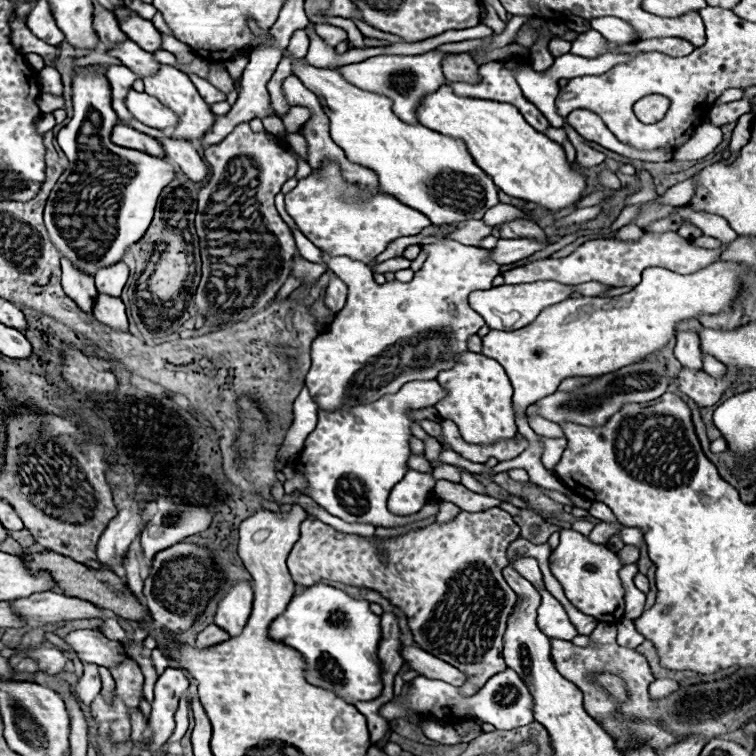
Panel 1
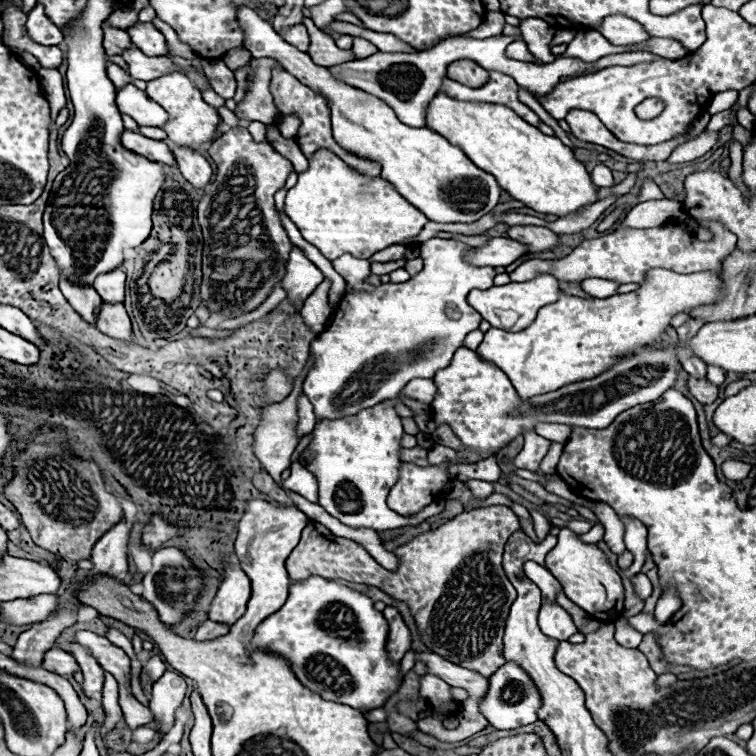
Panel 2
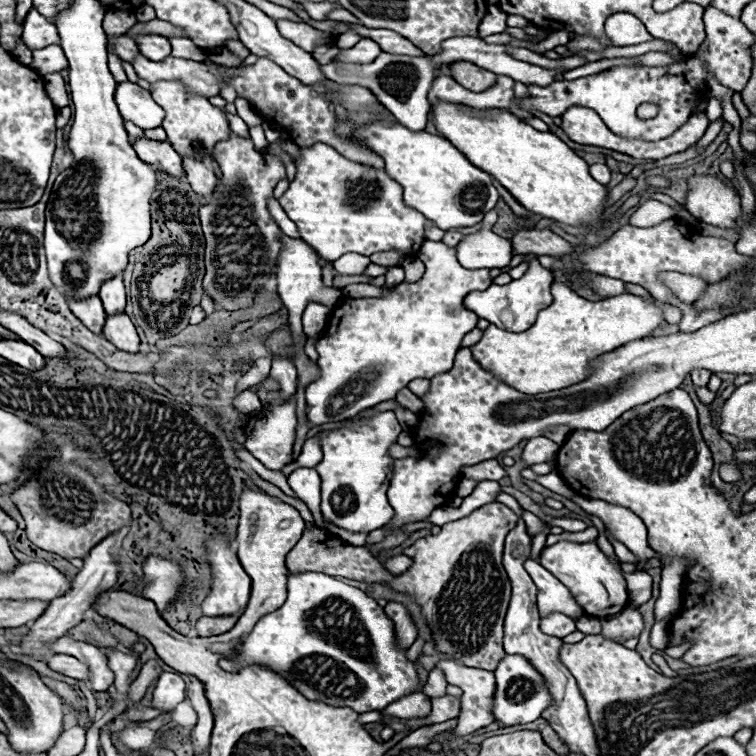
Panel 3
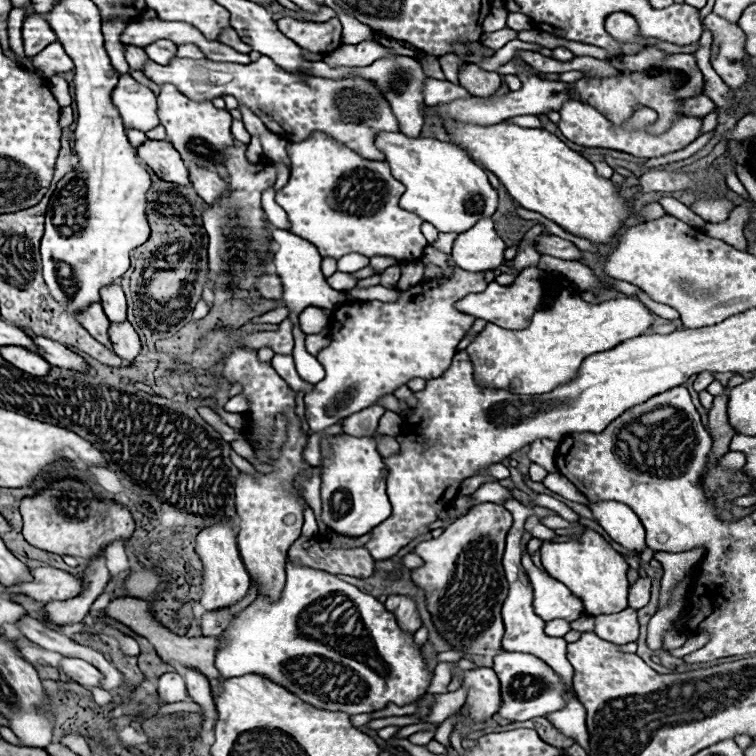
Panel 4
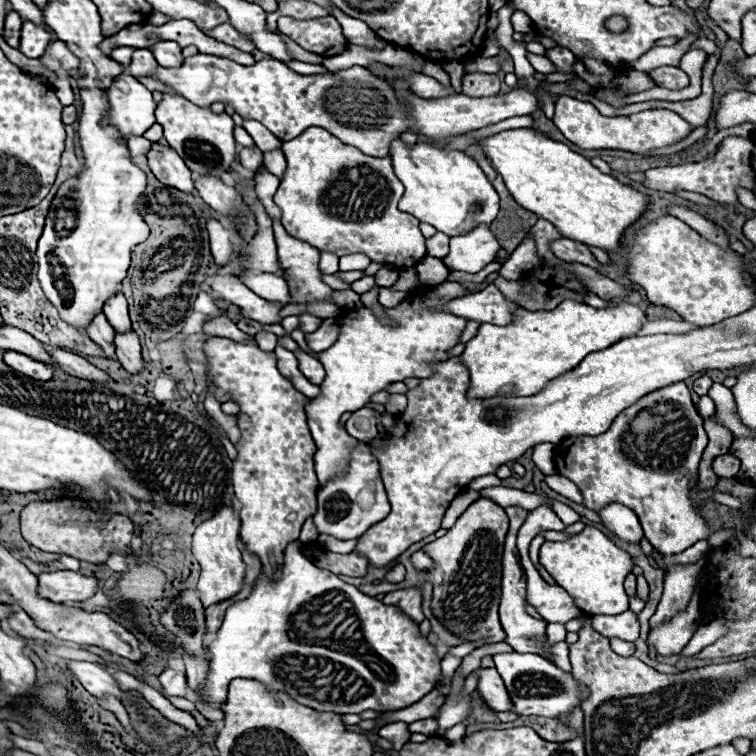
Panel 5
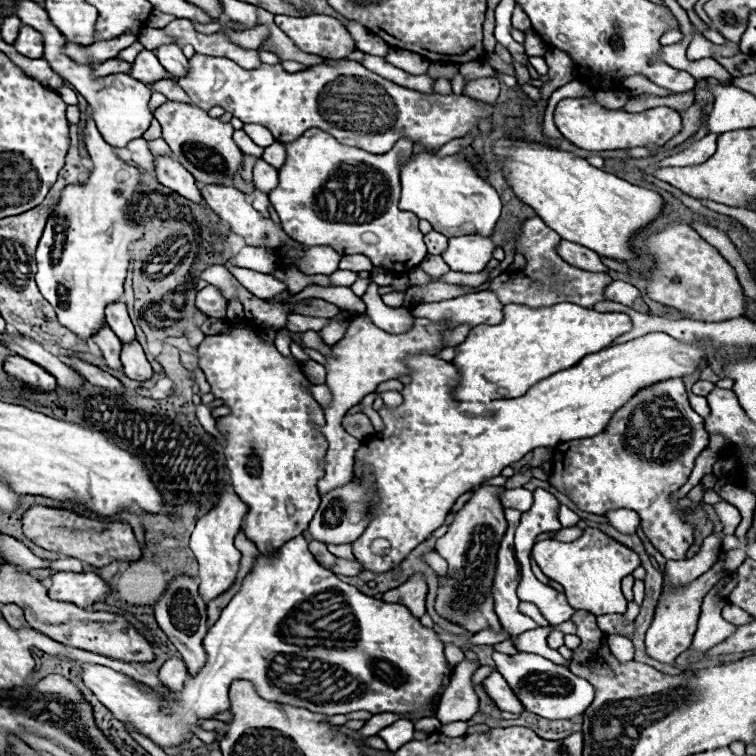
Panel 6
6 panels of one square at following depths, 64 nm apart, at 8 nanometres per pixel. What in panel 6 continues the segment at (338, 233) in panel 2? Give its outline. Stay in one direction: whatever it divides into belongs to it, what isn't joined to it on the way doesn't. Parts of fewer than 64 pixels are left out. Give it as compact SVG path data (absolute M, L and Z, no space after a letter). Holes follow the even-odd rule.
M318 128L306 130L300 138L284 144L286 162L278 170L280 184L270 194L270 204L280 216L282 230L296 242L306 246L332 246L338 254L364 254L374 266L386 268L394 274L412 272L426 256L422 242L424 234L418 230L418 216L412 212L398 210L400 200L400 158L412 154L414 142L400 138L390 152L384 156L372 156L360 148L350 148L336 142L330 134Z

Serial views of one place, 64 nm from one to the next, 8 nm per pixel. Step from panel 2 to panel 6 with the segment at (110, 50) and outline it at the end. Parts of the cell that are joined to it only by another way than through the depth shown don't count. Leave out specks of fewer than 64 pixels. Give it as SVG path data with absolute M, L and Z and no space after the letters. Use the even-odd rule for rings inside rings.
M142 50L136 56L136 60L132 62L130 76L142 80L144 84L150 84L150 82L162 80L166 76L166 70L160 66L160 62L152 50Z

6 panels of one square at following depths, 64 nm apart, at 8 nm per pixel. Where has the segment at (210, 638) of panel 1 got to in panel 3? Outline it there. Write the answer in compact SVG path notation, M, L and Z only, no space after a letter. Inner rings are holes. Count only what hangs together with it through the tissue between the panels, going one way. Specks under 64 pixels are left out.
M202 616L198 622L196 622L196 630L198 630L198 636L206 638L206 636L216 636L216 634L224 634L228 632L234 624L236 624L238 616L216 616L216 618L210 618L210 616Z

